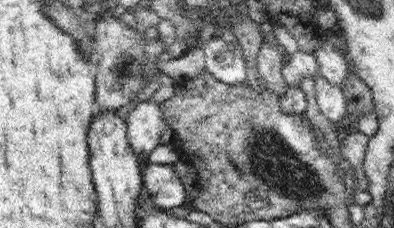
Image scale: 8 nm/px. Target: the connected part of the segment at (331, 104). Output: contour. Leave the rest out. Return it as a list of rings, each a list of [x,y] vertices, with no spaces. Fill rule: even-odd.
[[[318,75],[314,77],[316,81],[316,101],[318,101],[318,109],[320,113],[326,115],[326,119],[330,119],[332,123],[338,123],[340,119],[344,119],[346,115],[346,95],[340,87],[332,85],[326,77]]]

